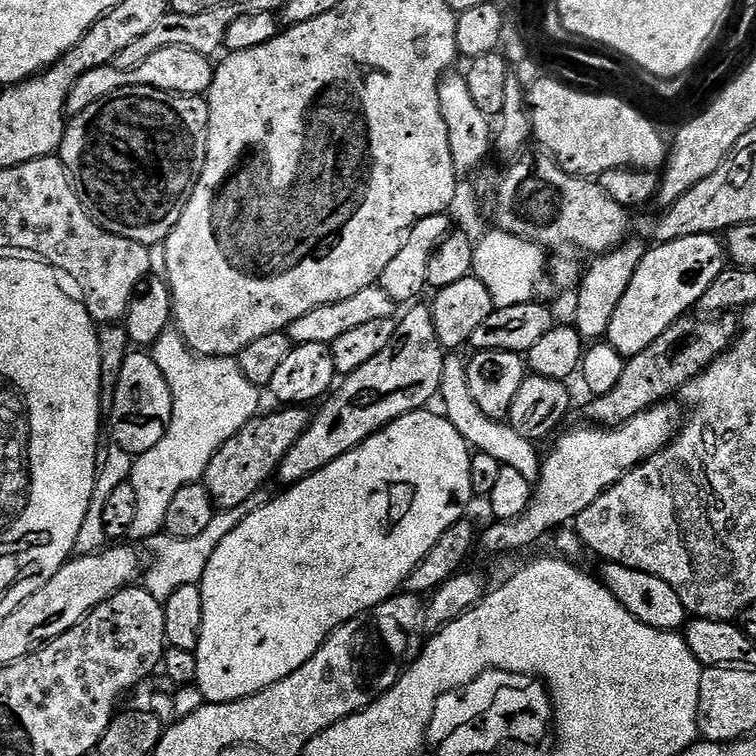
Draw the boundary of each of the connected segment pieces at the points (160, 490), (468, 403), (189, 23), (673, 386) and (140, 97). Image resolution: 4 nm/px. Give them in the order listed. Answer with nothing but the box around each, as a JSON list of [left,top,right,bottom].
[[130,350,261,542],[439,354,542,482],[114,2,242,70],[584,312,738,428],[58,86,208,246]]

